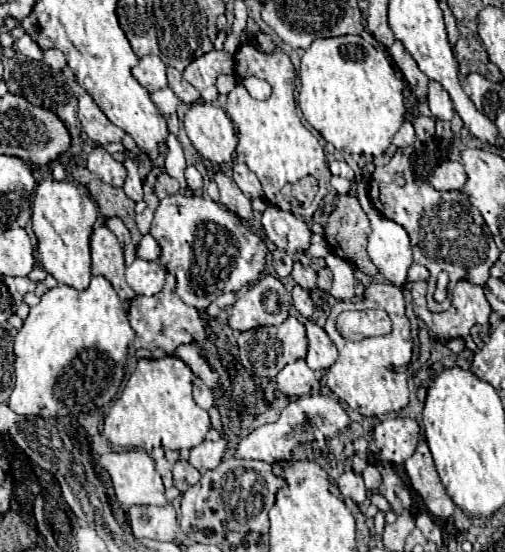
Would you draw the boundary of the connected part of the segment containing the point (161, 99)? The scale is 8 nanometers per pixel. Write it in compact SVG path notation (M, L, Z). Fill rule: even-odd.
M167 87L167 89L161 89L161 91L155 91L151 93L151 99L155 103L155 107L159 109L159 113L165 117L165 115L173 115L175 113L175 103L179 103L179 99L175 97L175 93ZM169 105L169 107L167 107Z

